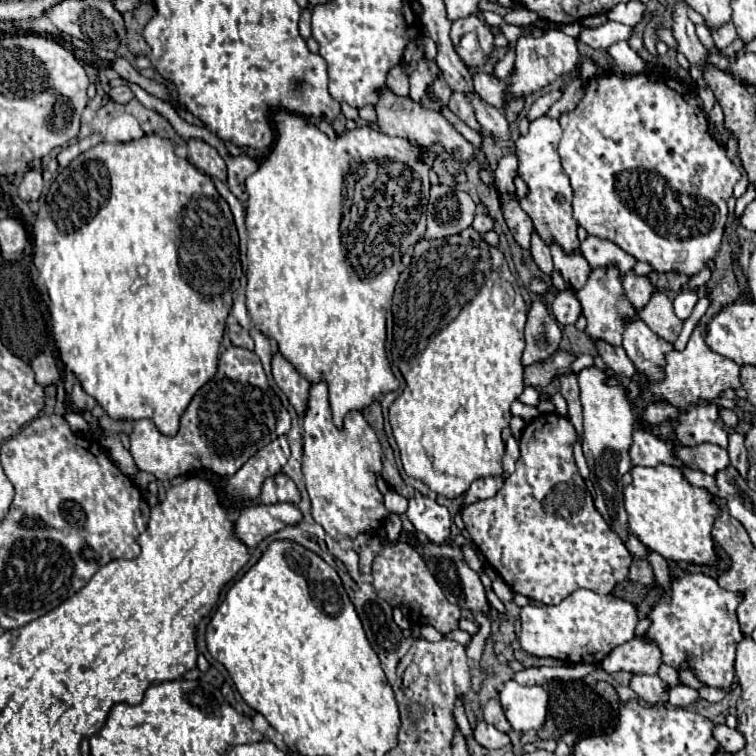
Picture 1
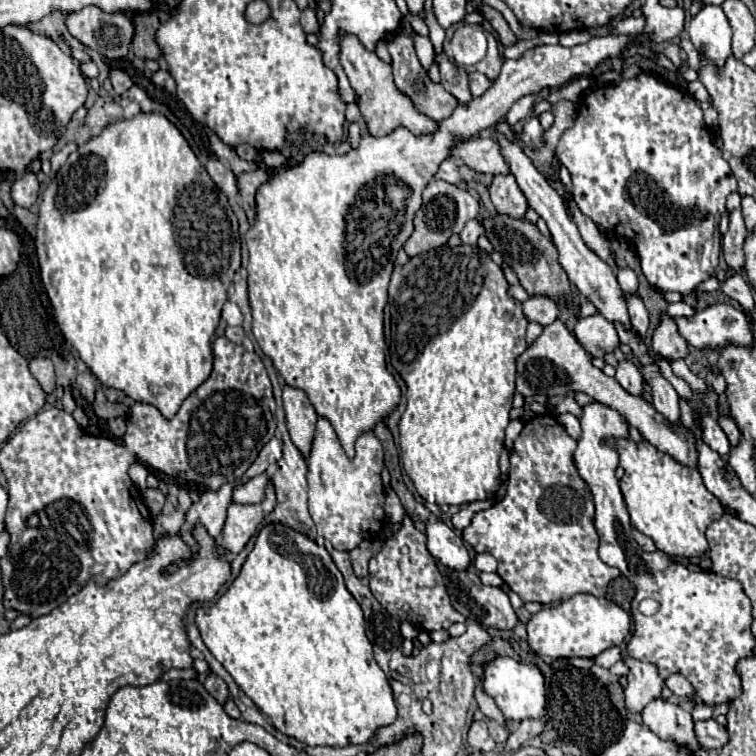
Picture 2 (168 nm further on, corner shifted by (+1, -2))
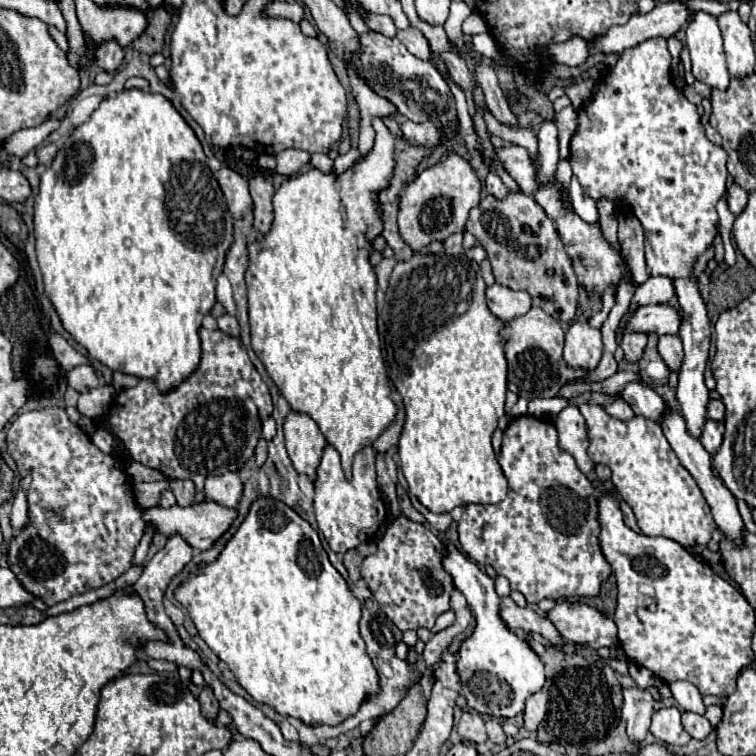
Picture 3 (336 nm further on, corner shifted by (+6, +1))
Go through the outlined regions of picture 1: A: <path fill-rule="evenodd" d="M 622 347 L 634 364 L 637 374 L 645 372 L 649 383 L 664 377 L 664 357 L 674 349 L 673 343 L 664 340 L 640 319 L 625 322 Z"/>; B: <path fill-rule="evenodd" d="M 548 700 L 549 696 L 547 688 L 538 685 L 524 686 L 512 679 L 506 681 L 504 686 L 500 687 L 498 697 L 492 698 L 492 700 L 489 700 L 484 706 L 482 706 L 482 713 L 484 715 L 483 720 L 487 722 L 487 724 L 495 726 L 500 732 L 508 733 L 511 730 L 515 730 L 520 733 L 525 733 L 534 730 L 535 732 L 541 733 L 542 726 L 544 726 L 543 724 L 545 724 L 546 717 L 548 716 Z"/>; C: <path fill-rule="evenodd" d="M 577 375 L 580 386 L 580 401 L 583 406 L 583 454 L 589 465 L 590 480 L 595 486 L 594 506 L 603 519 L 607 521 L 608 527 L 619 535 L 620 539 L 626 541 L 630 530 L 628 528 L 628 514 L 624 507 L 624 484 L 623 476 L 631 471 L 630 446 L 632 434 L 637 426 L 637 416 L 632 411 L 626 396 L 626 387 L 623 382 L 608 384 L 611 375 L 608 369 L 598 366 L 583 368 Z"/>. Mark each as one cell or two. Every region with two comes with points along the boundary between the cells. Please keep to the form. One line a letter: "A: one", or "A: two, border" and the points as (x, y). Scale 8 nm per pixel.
A: one
B: two, border (498, 697), (506, 721), (512, 729)
C: one

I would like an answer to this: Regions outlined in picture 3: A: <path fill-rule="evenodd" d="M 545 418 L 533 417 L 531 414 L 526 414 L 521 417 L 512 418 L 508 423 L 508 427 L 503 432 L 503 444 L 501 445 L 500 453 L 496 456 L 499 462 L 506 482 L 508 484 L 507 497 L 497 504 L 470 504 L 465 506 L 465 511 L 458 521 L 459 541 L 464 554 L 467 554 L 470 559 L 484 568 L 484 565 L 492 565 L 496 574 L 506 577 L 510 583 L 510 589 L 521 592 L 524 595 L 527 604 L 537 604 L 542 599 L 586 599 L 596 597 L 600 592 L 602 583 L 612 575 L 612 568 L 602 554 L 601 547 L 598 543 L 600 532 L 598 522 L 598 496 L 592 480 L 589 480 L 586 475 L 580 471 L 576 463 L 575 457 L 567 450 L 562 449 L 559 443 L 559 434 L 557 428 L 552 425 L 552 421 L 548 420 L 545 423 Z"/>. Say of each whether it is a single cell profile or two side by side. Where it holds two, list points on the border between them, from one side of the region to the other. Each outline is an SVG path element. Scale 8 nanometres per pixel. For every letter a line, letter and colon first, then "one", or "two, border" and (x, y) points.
A: one

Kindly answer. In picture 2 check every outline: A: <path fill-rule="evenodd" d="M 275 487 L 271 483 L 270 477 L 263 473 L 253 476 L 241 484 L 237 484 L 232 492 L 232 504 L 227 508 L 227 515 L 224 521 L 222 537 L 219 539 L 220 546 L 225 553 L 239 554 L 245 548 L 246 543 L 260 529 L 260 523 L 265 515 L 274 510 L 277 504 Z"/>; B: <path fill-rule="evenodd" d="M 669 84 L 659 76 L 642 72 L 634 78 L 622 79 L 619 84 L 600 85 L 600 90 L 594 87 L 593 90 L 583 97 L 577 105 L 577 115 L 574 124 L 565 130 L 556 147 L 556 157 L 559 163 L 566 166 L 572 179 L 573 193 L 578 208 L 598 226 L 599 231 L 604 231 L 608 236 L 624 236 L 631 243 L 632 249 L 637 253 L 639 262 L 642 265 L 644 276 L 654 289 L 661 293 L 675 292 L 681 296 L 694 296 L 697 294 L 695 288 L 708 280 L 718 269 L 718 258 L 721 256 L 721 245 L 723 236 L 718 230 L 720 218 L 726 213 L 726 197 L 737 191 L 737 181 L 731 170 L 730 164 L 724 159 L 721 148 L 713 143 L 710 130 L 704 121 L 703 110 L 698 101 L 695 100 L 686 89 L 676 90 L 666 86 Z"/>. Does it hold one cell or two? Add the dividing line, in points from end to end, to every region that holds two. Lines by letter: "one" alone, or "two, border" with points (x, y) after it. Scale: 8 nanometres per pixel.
A: two, border (270, 481), (264, 487), (264, 497), (258, 503), (233, 503)
B: one

